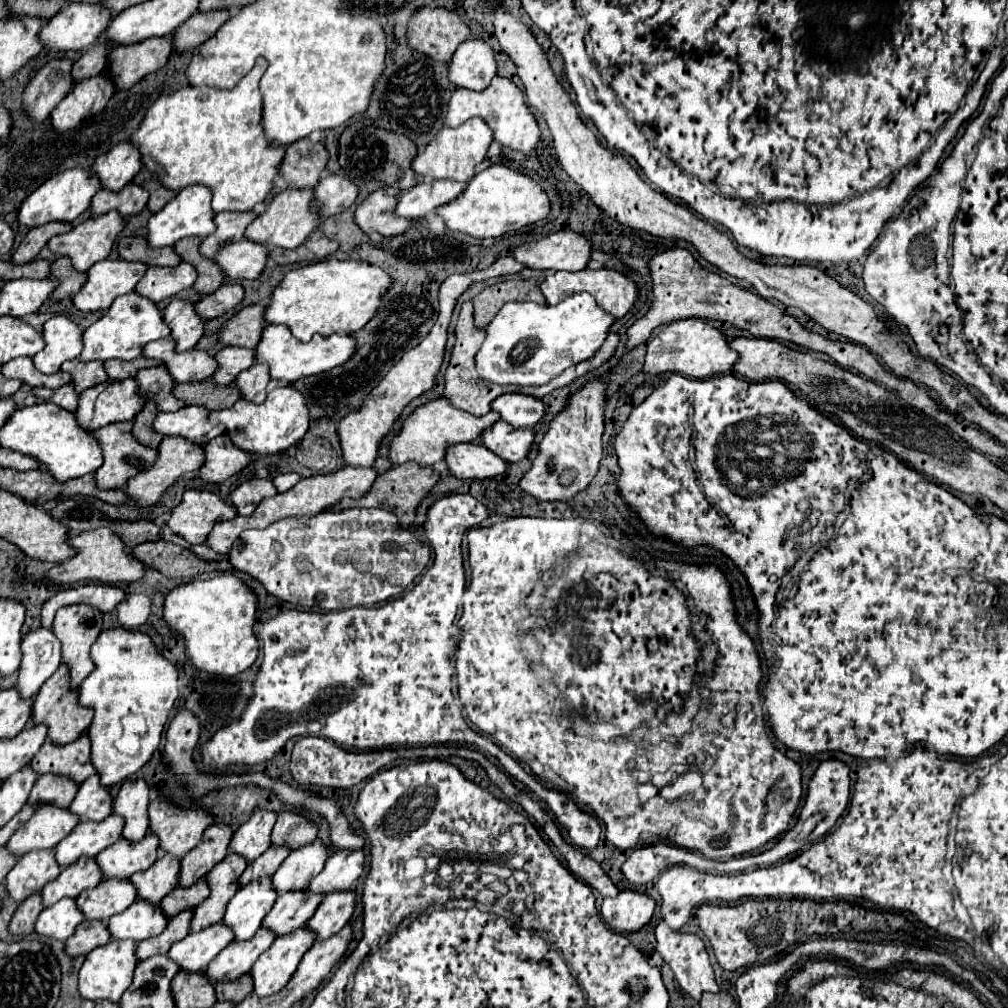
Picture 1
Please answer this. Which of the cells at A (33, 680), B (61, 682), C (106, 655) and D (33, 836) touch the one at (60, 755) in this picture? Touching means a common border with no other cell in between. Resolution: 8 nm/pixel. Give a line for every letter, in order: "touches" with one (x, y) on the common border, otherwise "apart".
A: apart
B: touches (67, 742)
C: touches (90, 751)
D: apart

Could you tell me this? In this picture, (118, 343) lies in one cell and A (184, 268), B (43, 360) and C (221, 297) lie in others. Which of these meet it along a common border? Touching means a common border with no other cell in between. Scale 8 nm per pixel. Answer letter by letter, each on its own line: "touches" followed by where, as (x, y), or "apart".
A: touches (145, 297)
B: touches (82, 344)
C: apart

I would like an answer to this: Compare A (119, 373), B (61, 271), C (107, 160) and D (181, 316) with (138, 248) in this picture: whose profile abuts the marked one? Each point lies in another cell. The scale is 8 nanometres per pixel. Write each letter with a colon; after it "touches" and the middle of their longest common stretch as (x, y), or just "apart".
A: apart
B: apart
C: apart
D: apart

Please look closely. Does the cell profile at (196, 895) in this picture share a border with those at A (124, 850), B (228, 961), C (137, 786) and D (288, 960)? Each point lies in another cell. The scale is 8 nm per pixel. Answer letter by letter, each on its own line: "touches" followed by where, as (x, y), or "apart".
A: apart
B: apart
C: apart
D: apart

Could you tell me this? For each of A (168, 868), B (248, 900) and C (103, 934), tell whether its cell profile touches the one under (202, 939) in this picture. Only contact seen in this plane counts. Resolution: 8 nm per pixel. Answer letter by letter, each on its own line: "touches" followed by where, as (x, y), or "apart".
A: apart
B: touches (230, 928)
C: apart

